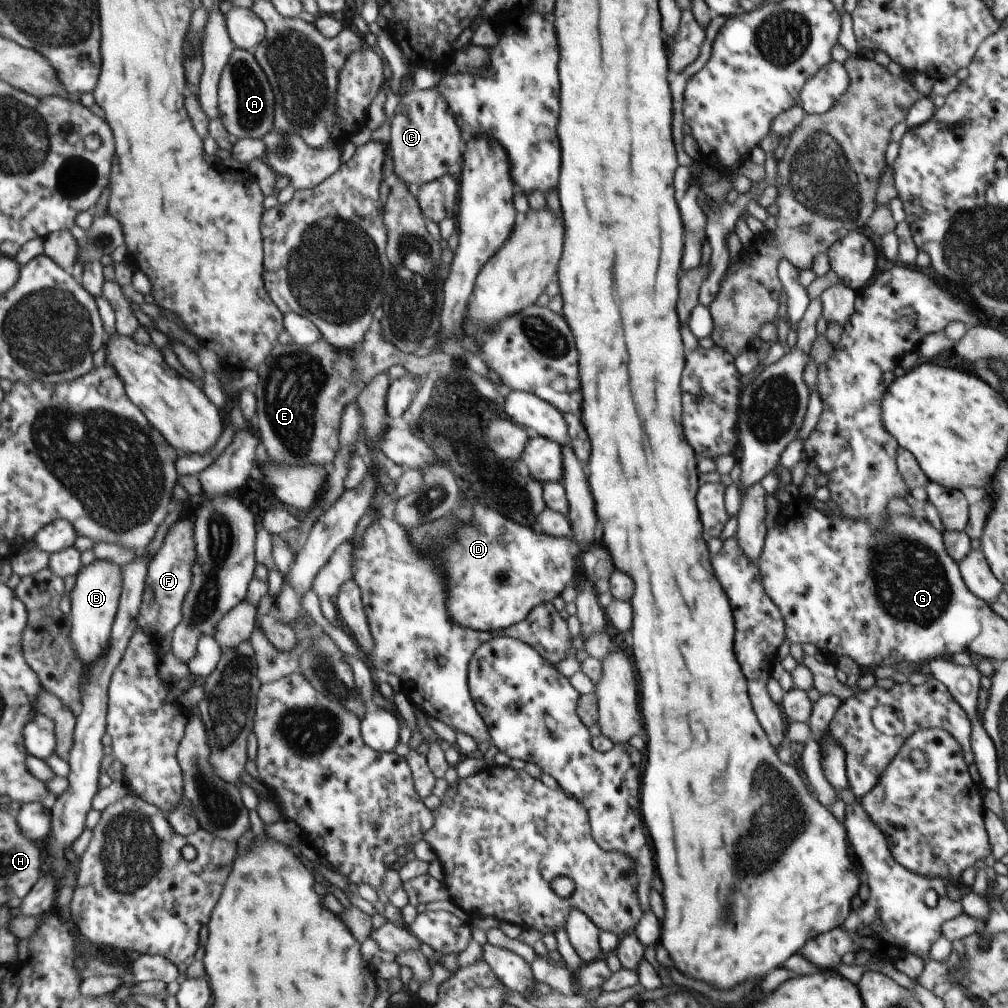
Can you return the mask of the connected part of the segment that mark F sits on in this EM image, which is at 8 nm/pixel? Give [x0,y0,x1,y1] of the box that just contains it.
[137,518,198,639]

